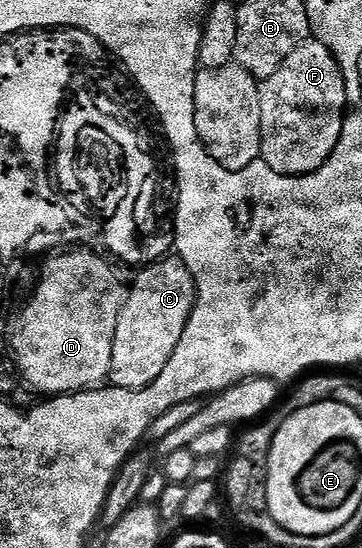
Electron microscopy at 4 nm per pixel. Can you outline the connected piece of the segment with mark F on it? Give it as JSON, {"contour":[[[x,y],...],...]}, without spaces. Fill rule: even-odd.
{"contour":[[[316,40],[301,42],[272,76],[261,79],[261,161],[293,178],[319,170],[332,156],[346,119],[346,81],[336,56]]]}

